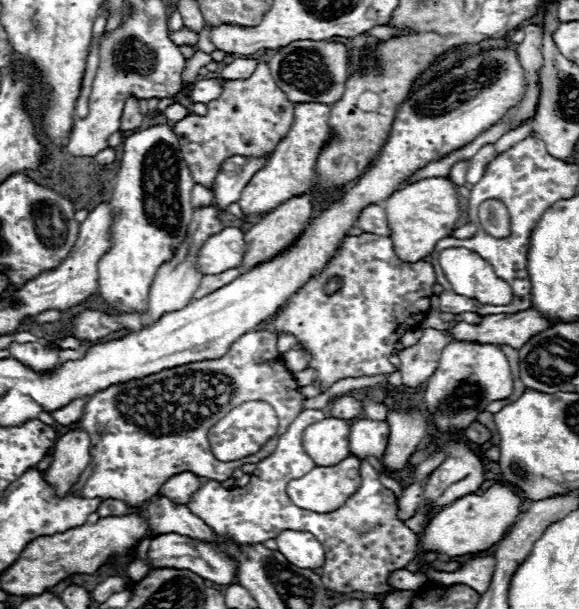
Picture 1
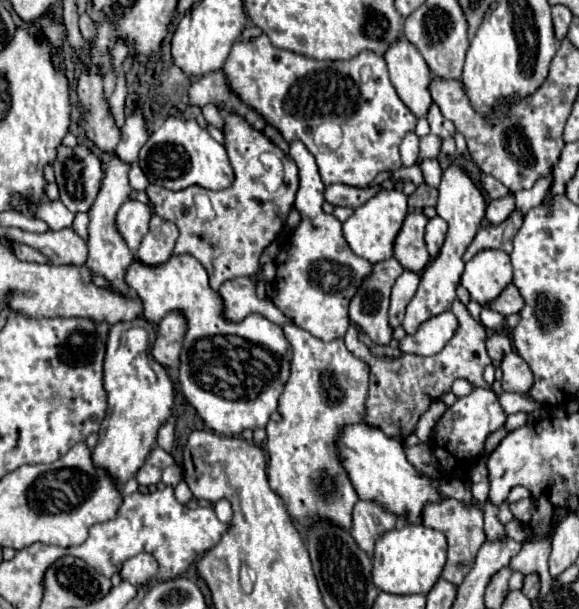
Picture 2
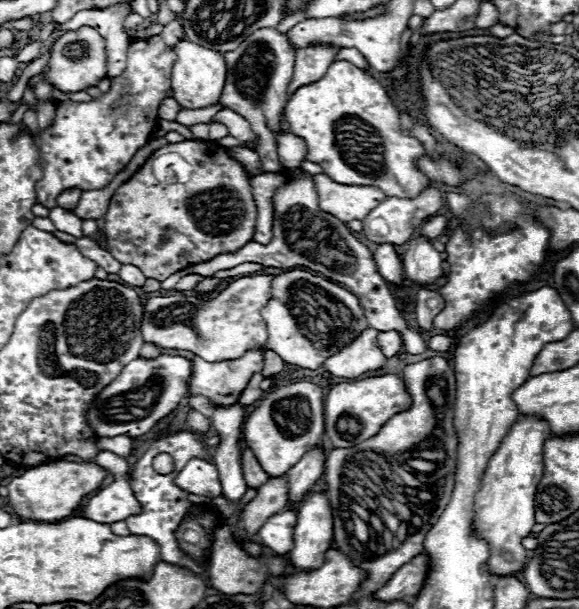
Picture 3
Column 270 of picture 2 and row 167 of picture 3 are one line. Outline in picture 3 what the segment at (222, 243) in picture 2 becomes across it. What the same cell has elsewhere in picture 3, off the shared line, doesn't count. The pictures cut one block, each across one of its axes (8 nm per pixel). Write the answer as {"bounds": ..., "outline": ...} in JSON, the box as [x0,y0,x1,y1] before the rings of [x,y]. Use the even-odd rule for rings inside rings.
{"bounds":[104,140,256,282],"outline":[[[184,140],[152,154],[146,164],[114,192],[104,218],[108,252],[118,262],[140,268],[146,278],[162,282],[190,264],[236,252],[248,244],[254,238],[256,204],[250,174],[228,156],[226,148],[216,142]],[[164,152],[178,152],[192,166],[188,182],[160,182],[154,176],[152,160]]]}

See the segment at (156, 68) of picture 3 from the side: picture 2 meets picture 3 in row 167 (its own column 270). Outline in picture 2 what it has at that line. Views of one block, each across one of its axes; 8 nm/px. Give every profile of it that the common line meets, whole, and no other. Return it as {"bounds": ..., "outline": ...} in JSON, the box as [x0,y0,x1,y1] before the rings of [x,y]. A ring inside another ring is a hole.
{"bounds":[222,34,416,188],"outline":[[[260,34],[252,42],[236,42],[224,62],[222,72],[228,88],[244,104],[264,116],[270,126],[280,130],[288,144],[300,140],[308,148],[308,152],[316,158],[324,186],[340,182],[366,188],[376,178],[376,174],[386,170],[394,172],[402,166],[400,144],[408,132],[414,132],[416,118],[398,98],[382,56],[364,50],[352,60],[318,62],[290,50],[274,48],[268,36]]]}

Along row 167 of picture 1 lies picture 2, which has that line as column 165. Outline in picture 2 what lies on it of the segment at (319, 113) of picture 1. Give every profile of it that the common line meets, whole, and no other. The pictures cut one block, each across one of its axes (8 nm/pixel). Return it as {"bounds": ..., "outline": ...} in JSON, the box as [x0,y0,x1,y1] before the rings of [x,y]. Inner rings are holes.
{"bounds":[126,256,292,436],"outline":[[[170,256],[170,260],[162,266],[144,266],[142,262],[134,262],[126,272],[126,284],[136,292],[136,296],[142,300],[144,316],[148,322],[158,324],[168,312],[182,312],[186,318],[186,334],[182,340],[182,352],[180,352],[180,388],[186,396],[186,400],[196,408],[200,418],[208,428],[212,428],[216,434],[234,436],[242,430],[250,428],[262,428],[270,420],[272,412],[278,408],[278,396],[288,380],[290,372],[290,360],[292,360],[292,348],[288,344],[288,338],[284,336],[282,328],[274,322],[270,322],[262,314],[250,314],[240,322],[232,322],[224,316],[224,300],[218,290],[212,290],[208,284],[208,274],[204,266],[188,256]]]}

